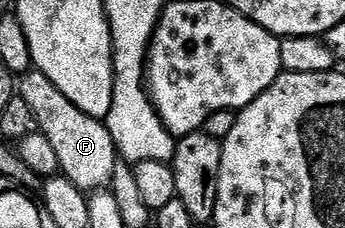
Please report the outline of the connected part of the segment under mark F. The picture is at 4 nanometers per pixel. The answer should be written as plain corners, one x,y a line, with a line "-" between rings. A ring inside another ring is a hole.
33,69
23,75
18,82
19,97
30,104
34,116
38,116
40,133
50,140
54,153
60,161
60,174
69,178
79,190
91,192
105,189
114,176
114,168
118,165
116,145
110,136
107,125
101,119
91,118
82,108
70,104
42,71

